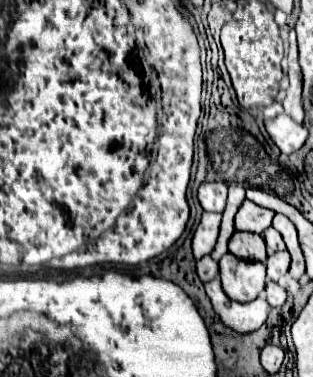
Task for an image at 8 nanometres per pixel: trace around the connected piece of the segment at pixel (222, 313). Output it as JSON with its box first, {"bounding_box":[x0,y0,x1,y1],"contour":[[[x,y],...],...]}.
{"bounding_box":[204,278,270,334],"contour":[[[214,278],[214,280],[206,282],[204,286],[206,286],[206,294],[214,306],[214,312],[232,330],[236,330],[240,334],[248,334],[248,332],[258,330],[266,322],[270,306],[264,296],[258,296],[256,300],[252,300],[248,304],[240,304],[240,302],[230,300],[224,294],[220,278]]]}

